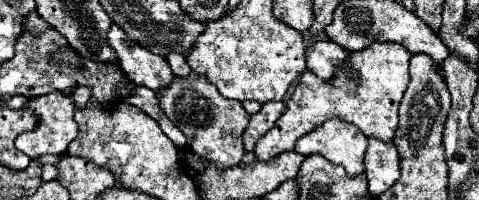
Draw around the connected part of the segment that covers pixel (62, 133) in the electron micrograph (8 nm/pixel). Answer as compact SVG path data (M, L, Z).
M54 91L54 93L48 93L48 95L42 95L42 97L36 97L36 99L30 99L26 103L26 107L32 107L32 111L36 111L40 115L40 123L34 131L28 131L24 135L20 135L16 139L16 147L26 153L30 159L38 157L38 155L44 155L44 153L54 153L54 155L62 155L66 153L66 147L76 139L78 135L78 125L74 121L74 103L70 97L66 97L64 93L60 91Z

